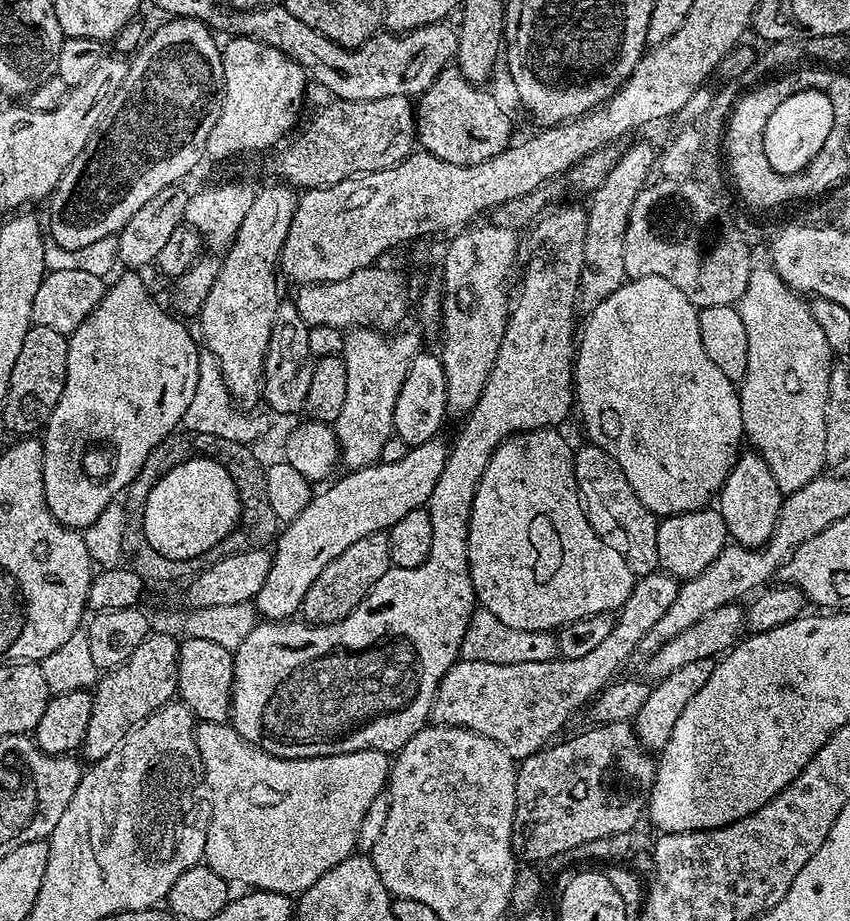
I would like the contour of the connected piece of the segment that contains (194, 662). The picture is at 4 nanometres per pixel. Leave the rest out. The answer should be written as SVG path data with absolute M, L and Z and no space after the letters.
M184 638L179 645L176 679L179 703L186 705L197 721L225 723L229 719L232 703L233 649L205 642L202 638Z

